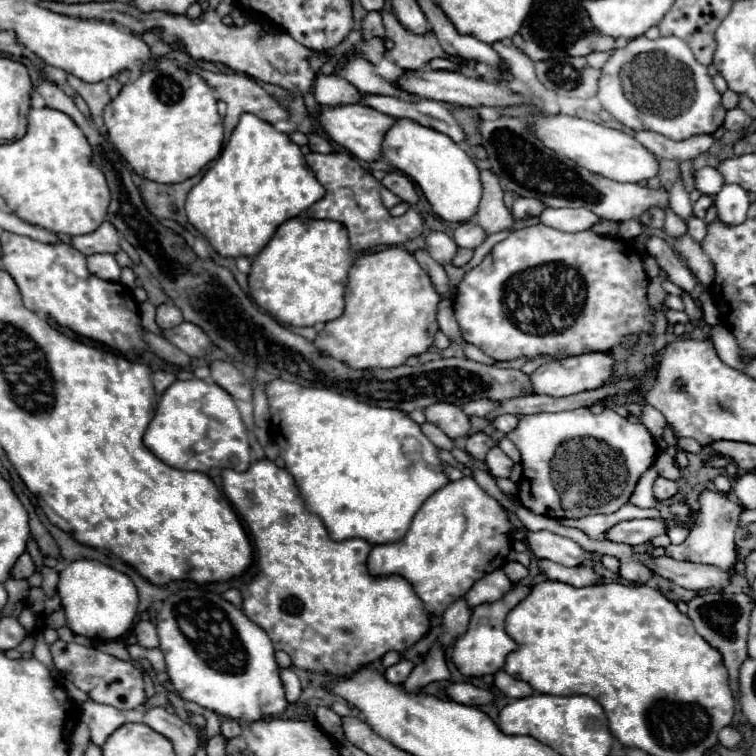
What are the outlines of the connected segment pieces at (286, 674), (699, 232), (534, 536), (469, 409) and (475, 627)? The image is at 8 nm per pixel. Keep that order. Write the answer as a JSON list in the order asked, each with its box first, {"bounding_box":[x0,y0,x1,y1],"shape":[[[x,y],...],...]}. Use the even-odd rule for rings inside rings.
[{"bounding_box":[281,668,301,702],"shape":[[[281,668],[281,680],[285,686],[285,694],[289,702],[297,702],[299,694],[301,694],[301,682],[297,678],[297,674],[291,668]]]},{"bounding_box":[689,218,707,242],"shape":[[[691,218],[689,220],[689,236],[695,240],[695,242],[703,242],[705,238],[705,232],[707,232],[707,224],[701,220],[701,218]]]},{"bounding_box":[527,530,589,566],"shape":[[[547,530],[529,532],[527,540],[529,540],[529,550],[537,558],[545,558],[563,566],[579,566],[589,558],[589,554],[579,544]]]},{"bounding_box":[463,400,499,416],"shape":[[[477,400],[477,402],[469,402],[463,406],[463,412],[467,416],[485,416],[487,412],[491,412],[493,408],[497,408],[499,404],[497,402],[491,402],[491,400]]]},{"bounding_box":[452,584,531,676],"shape":[[[515,584],[503,598],[487,604],[479,604],[473,608],[471,624],[469,630],[457,638],[455,650],[453,650],[452,660],[455,666],[461,670],[465,676],[485,676],[485,674],[495,674],[497,670],[503,668],[505,658],[509,652],[517,650],[517,642],[507,636],[505,632],[505,616],[531,592],[531,586]]]}]

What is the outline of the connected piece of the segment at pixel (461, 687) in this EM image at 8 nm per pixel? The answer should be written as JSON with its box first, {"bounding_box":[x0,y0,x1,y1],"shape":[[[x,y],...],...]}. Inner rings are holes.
{"bounding_box":[445,682,493,706],"shape":[[[453,682],[445,688],[445,694],[447,694],[447,698],[451,698],[453,702],[459,702],[459,704],[483,706],[493,700],[493,694],[489,690],[481,690],[469,682]]]}

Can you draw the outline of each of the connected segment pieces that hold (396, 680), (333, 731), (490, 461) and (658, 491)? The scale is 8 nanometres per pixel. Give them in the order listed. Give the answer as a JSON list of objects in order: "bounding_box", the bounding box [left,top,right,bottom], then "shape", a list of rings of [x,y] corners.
[{"bounding_box":[385,660,413,684],"shape":[[[401,660],[395,666],[385,670],[385,680],[389,680],[389,684],[401,684],[411,670],[413,670],[413,664],[409,660]]]},{"bounding_box":[315,706,343,740],"shape":[[[317,706],[315,708],[315,720],[323,728],[325,734],[329,734],[333,740],[343,740],[343,730],[341,730],[341,716],[337,716],[331,708]]]},{"bounding_box":[485,446,513,478],"shape":[[[499,446],[491,448],[491,452],[487,454],[487,460],[485,460],[487,468],[489,468],[489,474],[493,478],[509,478],[511,476],[511,470],[513,470],[513,462],[507,454],[501,452]]]},{"bounding_box":[653,476,679,500],"shape":[[[657,476],[655,484],[653,484],[653,494],[655,494],[655,498],[657,498],[657,500],[667,500],[667,498],[675,496],[675,494],[677,494],[677,490],[679,490],[677,482],[667,480],[667,478],[661,478],[661,476]]]}]

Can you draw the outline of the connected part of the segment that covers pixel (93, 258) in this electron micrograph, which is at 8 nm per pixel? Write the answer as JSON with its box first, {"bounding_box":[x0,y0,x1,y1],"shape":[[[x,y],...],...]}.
{"bounding_box":[87,254,121,282],"shape":[[[91,254],[91,256],[87,256],[87,268],[91,274],[95,274],[103,280],[111,280],[111,282],[117,282],[119,274],[121,274],[121,268],[115,262],[113,254]]]}

